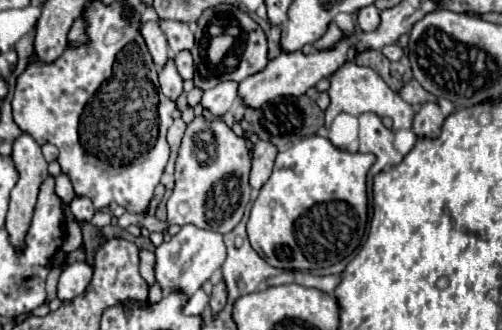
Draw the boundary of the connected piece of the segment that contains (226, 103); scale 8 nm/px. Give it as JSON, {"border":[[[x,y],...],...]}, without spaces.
{"border":[[[224,81],[222,85],[204,91],[202,107],[214,115],[224,115],[232,107],[236,97],[238,97],[238,85],[234,85],[234,81]]]}

